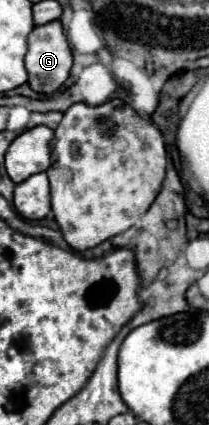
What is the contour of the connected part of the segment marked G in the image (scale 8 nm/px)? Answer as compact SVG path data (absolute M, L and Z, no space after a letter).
M55 20L43 26L35 26L33 32L29 34L29 50L25 56L25 68L29 72L29 86L39 94L53 94L69 78L71 64L73 64L73 54L71 54L71 46L65 38L61 22Z

